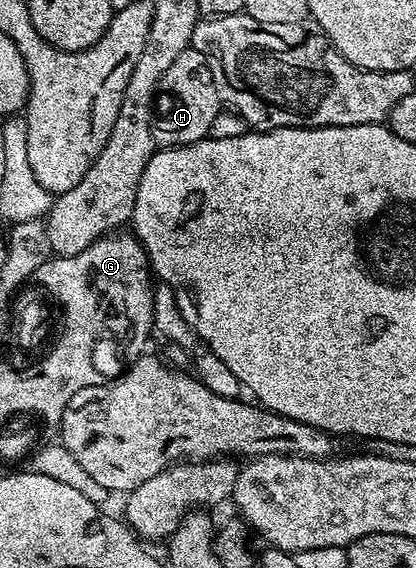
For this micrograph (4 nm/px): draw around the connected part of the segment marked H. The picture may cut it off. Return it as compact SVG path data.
M188 48L181 52L181 56L177 56L177 60L173 60L169 72L165 72L165 76L159 81L151 131L160 147L188 146L208 137L209 124L213 124L213 116L217 116L221 109L219 86L215 83L216 71L213 66L211 71L210 65L212 63L208 55Z

